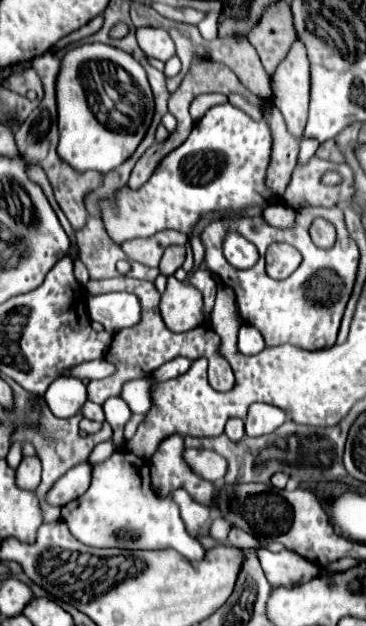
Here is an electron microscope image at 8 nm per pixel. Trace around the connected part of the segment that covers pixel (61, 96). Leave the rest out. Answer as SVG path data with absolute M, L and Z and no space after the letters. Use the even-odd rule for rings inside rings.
M93 42L93 44L81 44L81 46L71 48L71 50L65 52L65 56L61 58L61 70L59 70L57 82L55 82L57 110L59 110L59 136L61 136L57 152L67 164L77 168L77 172L85 172L85 170L109 172L111 168L125 162L135 152L141 138L145 136L145 128L141 128L141 124L139 124L137 132L113 132L113 130L105 128L95 118L91 108L87 106L87 96L85 96L83 84L81 84L81 66L87 66L91 62L99 64L99 60L107 60L107 62L117 60L117 66L121 66L125 72L129 72L129 76L133 76L137 86L149 88L143 66L131 54L127 54L119 48L113 48L109 44Z

